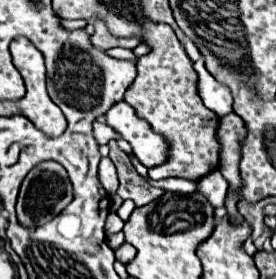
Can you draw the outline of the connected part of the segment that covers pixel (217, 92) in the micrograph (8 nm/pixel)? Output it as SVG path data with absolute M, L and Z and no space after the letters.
M199 60L193 64L193 68L197 70L199 74L199 82L197 82L197 88L199 88L199 96L203 100L203 104L213 110L219 118L221 116L227 116L233 112L231 104L233 104L233 98L231 98L231 92L227 90L227 86L223 86L221 82L217 82L205 68L205 64Z

